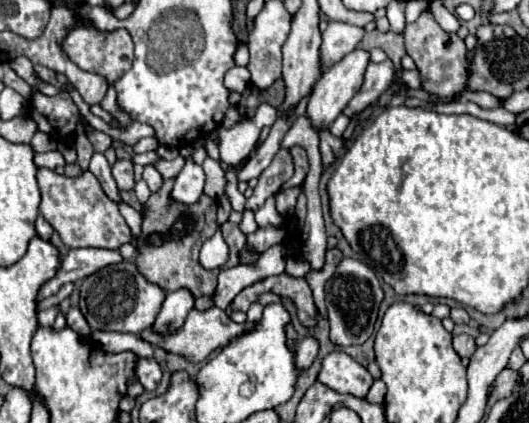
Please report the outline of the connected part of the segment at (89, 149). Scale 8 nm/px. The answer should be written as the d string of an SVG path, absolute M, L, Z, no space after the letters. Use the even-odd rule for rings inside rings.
M78 123L76 130L77 162L83 173L79 178L67 178L67 176L55 174L49 168L39 168L37 170L37 182L41 188L39 214L57 230L57 234L61 236L61 242L67 248L101 246L101 248L109 248L109 250L119 250L123 244L133 242L131 230L129 230L125 218L121 216L117 204L103 194L97 178L89 172L88 165L94 149L84 132L83 123Z

